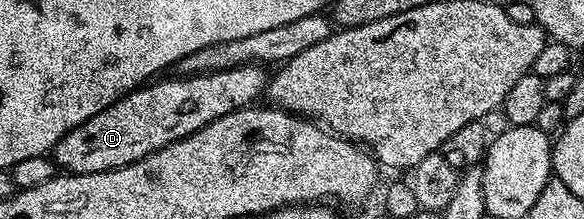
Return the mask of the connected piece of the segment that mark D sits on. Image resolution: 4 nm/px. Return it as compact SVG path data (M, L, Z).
M256 63L176 78L176 81L156 80L136 87L105 111L73 127L73 131L55 145L53 160L56 166L67 173L104 173L137 163L166 145L199 133L201 127L233 111L254 106L258 102L255 100L264 96L269 73L263 65Z

